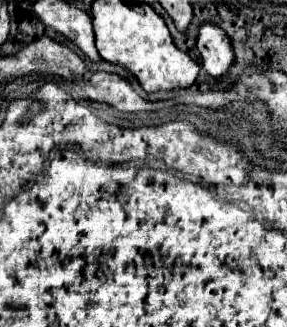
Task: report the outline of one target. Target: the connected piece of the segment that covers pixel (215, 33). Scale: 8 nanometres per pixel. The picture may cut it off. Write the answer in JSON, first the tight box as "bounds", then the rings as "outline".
{"bounds":[196,23,234,79],"outline":[[[204,23],[200,27],[196,45],[202,55],[202,67],[210,77],[220,79],[228,73],[230,65],[234,63],[234,51],[228,35],[222,29],[218,29],[214,23]]]}

